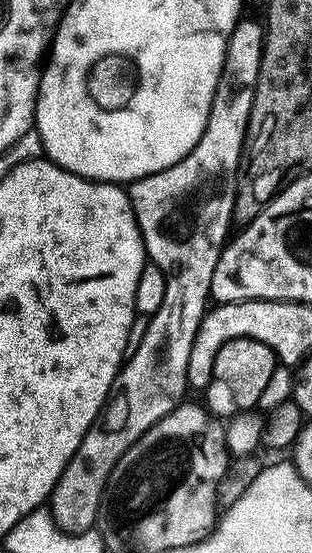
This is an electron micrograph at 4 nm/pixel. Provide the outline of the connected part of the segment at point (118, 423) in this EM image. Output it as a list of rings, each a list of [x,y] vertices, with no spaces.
[[[246,18],[238,19],[236,26],[231,30],[231,34],[229,35],[229,41],[225,47],[223,66],[221,67],[221,73],[217,79],[217,85],[215,86],[215,94],[211,98],[211,106],[209,107],[209,113],[207,114],[205,133],[199,138],[199,142],[195,142],[193,149],[191,149],[191,151],[189,151],[189,153],[187,153],[187,155],[185,155],[185,157],[179,162],[175,162],[171,166],[167,166],[163,170],[159,170],[150,176],[140,176],[140,178],[132,181],[132,183],[128,185],[127,191],[129,194],[129,200],[133,204],[133,213],[137,219],[137,228],[141,232],[141,240],[145,244],[148,259],[152,261],[152,263],[158,264],[163,270],[165,281],[167,282],[167,294],[163,294],[163,306],[159,306],[157,313],[149,317],[149,325],[146,328],[146,333],[143,334],[143,340],[140,342],[139,348],[135,351],[133,356],[128,357],[128,359],[122,363],[120,372],[118,372],[117,377],[113,379],[113,385],[109,388],[109,397],[106,398],[105,404],[101,408],[101,412],[95,417],[95,419],[93,419],[93,424],[87,430],[83,442],[75,450],[71,462],[67,467],[65,467],[63,474],[59,478],[59,482],[53,488],[53,495],[51,497],[53,520],[56,522],[58,528],[63,532],[80,534],[82,532],[90,531],[90,529],[96,525],[97,518],[101,515],[101,497],[105,495],[105,488],[109,484],[109,479],[115,470],[115,466],[119,462],[119,458],[123,458],[123,454],[127,454],[129,447],[131,447],[131,445],[135,443],[136,440],[152,426],[152,424],[159,423],[159,421],[166,416],[170,410],[176,408],[178,404],[186,399],[185,392],[187,393],[187,385],[189,382],[189,379],[187,378],[187,366],[189,365],[189,359],[191,358],[191,346],[193,345],[193,339],[197,336],[197,331],[201,325],[201,318],[207,311],[205,296],[207,300],[207,297],[211,293],[211,278],[215,274],[215,266],[221,257],[221,249],[225,247],[227,237],[230,235],[229,224],[231,225],[231,221],[233,220],[233,203],[237,197],[237,169],[241,166],[243,149],[249,134],[249,119],[251,118],[253,103],[255,102],[255,90],[257,89],[257,83],[259,82],[259,70],[261,69],[261,59],[263,58],[263,46],[265,45],[264,23],[262,23],[260,19],[245,19]]]

